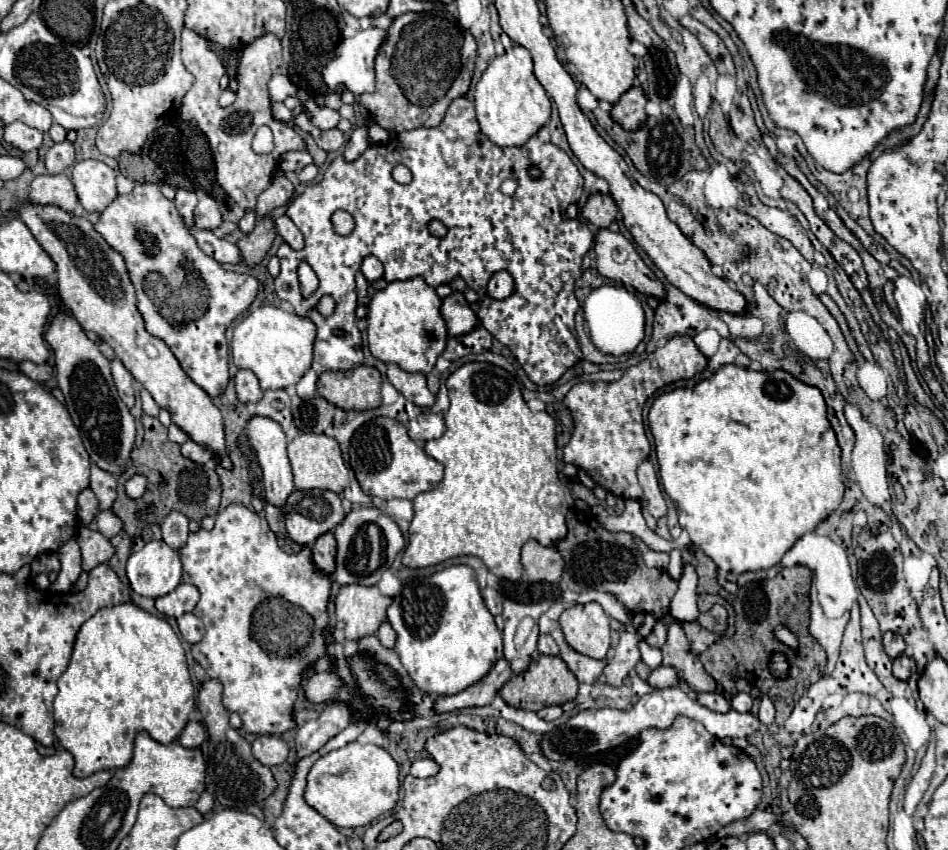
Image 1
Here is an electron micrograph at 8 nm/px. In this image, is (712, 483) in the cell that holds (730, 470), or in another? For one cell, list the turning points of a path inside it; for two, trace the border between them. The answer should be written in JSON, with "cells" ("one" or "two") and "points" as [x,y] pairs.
{"cells":"one","points":[[722,480]]}

